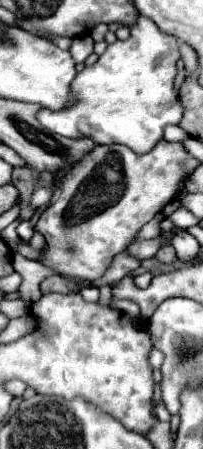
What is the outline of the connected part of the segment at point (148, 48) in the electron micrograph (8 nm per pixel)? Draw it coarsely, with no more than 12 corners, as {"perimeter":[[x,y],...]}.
{"perimeter":[[138,16],[38,120],[144,154],[180,124],[178,40]]}

